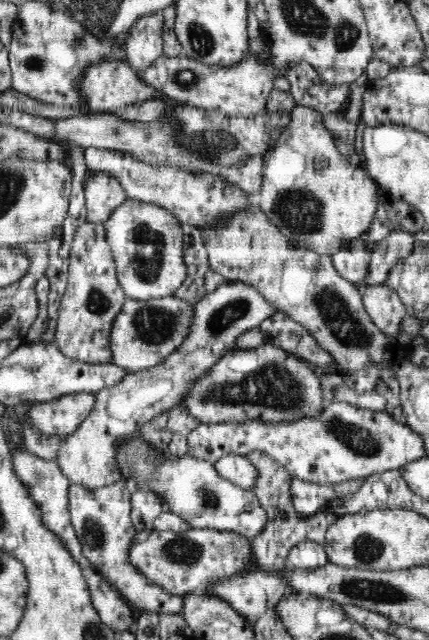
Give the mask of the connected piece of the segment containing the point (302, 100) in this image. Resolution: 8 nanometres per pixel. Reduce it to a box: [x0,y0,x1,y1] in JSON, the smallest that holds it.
[285,62,351,114]

